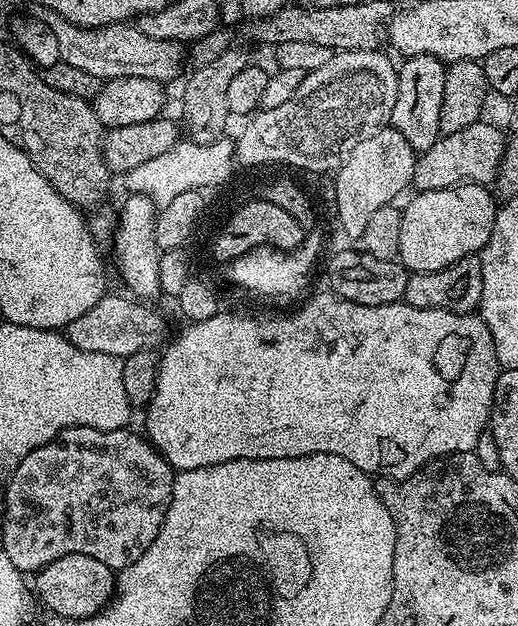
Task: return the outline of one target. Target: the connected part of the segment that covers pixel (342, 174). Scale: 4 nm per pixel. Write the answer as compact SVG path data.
M390 125L366 136L346 157L346 161L335 172L336 178L336 215L340 218L340 227L352 238L359 240L366 229L366 221L378 209L389 206L396 198L412 187L412 178L416 168L417 152L412 150L410 141L402 137Z

